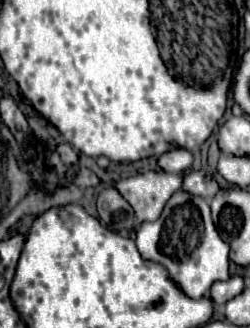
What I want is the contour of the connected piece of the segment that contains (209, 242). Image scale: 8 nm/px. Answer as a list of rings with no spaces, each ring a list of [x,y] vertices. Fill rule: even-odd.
[[[183,189],[173,193],[173,197],[167,201],[163,213],[155,221],[143,221],[137,227],[137,249],[145,259],[157,261],[167,267],[171,279],[191,297],[201,299],[215,281],[229,279],[229,245],[219,237],[213,221],[211,221],[211,209],[209,203],[203,197],[195,197]]]

